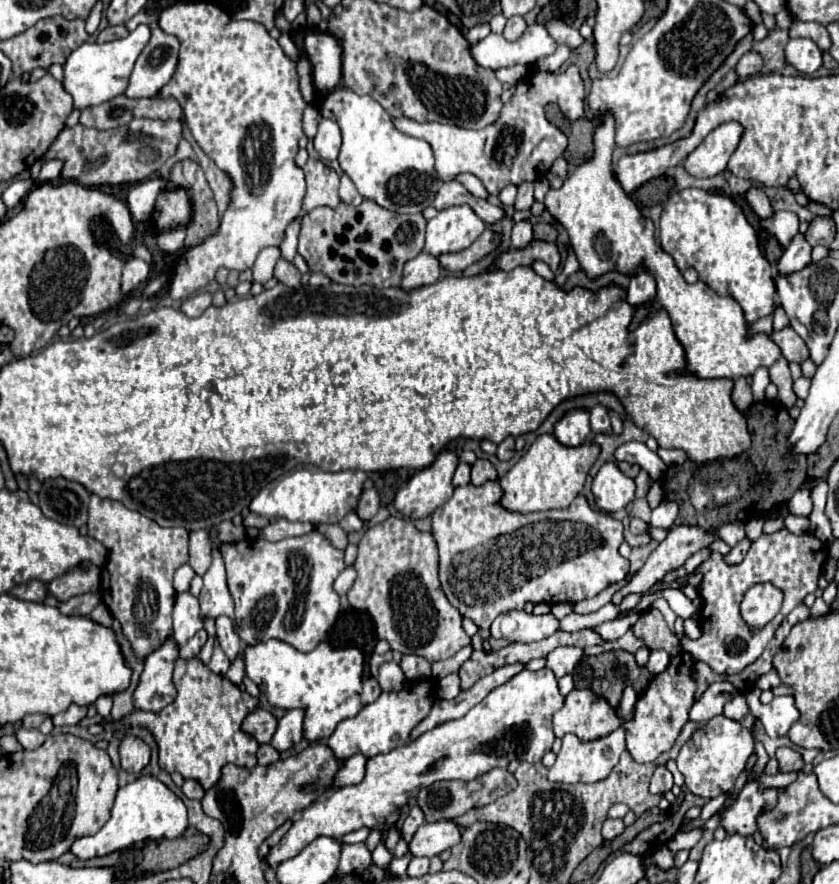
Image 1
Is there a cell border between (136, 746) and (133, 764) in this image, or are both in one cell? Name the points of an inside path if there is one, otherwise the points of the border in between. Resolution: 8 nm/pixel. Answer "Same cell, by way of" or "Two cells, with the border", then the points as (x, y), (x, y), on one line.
Same cell, by way of (134, 755)

